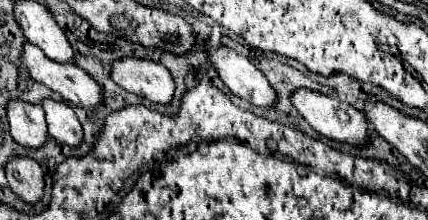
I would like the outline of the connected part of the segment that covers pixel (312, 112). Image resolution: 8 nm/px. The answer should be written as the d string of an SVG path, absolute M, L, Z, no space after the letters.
M296 89L296 91L292 91L290 101L296 107L296 111L312 125L312 129L318 131L320 135L328 137L328 139L362 145L370 137L370 131L368 131L364 115L358 109L354 109L352 105L348 105L348 103L342 103L338 99L332 99L328 95L322 95L318 91L310 91L310 89Z

